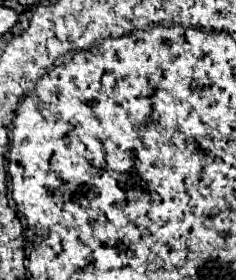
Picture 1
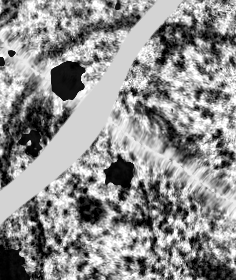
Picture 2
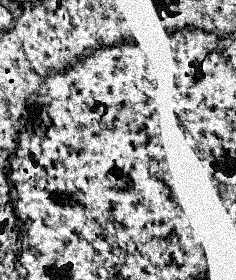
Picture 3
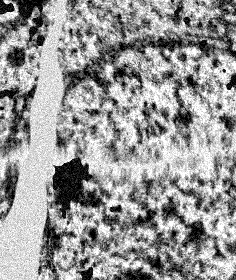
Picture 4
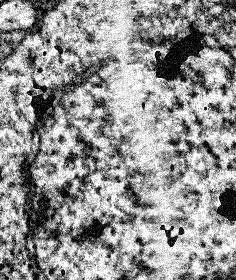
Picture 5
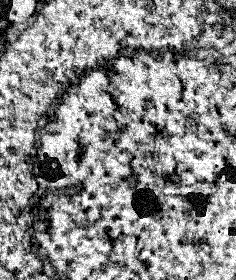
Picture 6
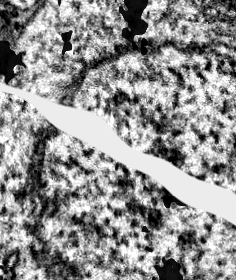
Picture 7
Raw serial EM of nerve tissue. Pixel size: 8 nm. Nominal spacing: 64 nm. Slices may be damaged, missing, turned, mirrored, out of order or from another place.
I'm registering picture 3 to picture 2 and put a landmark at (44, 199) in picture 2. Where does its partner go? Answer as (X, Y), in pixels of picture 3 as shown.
(23, 190)

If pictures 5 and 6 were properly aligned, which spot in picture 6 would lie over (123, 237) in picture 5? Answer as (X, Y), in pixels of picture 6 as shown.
(121, 230)

